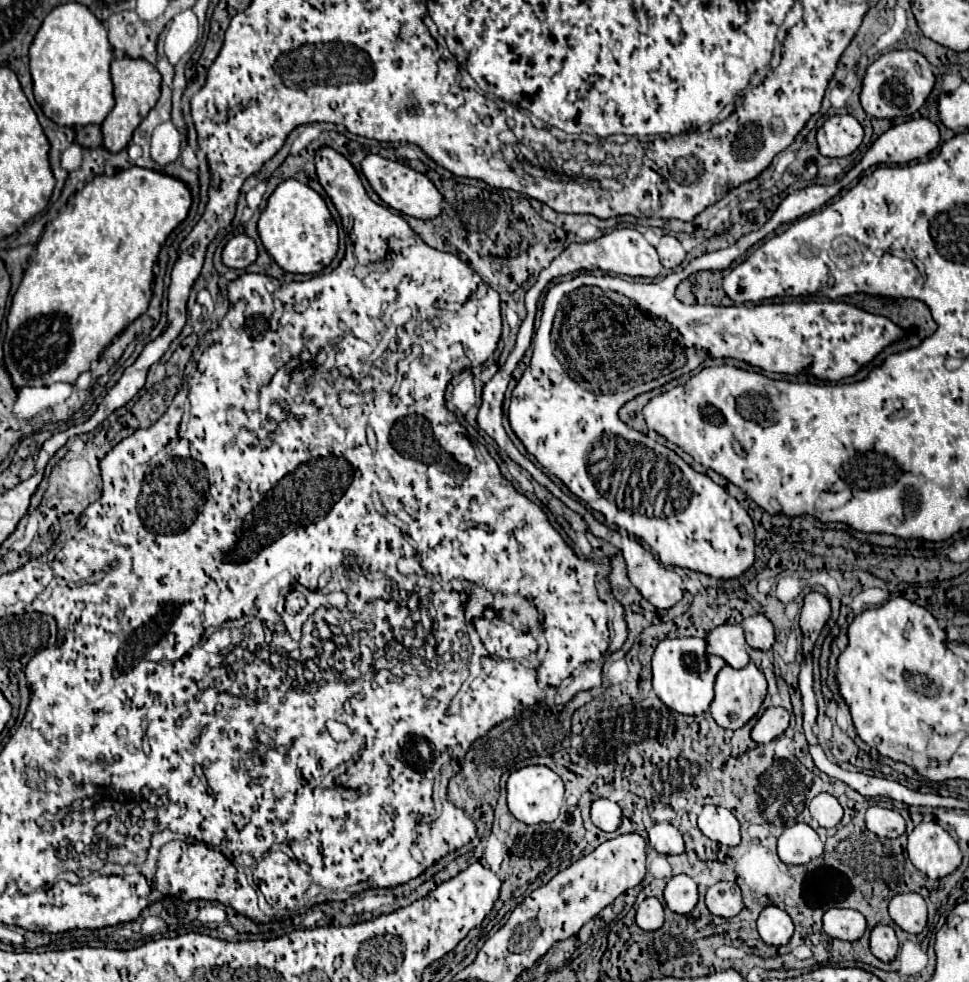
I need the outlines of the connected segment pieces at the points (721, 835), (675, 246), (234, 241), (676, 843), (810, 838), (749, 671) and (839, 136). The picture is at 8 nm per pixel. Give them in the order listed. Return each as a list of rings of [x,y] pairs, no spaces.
[[[704,805],[698,815],[698,827],[706,837],[710,837],[722,845],[738,845],[740,843],[740,823],[724,807]]]
[[[662,235],[656,251],[666,269],[676,269],[684,261],[684,249],[682,249],[680,241],[672,235]]]
[[[236,235],[226,243],[222,251],[222,263],[232,269],[244,269],[256,261],[256,255],[256,243],[248,235]]]
[[[656,823],[648,831],[648,841],[658,853],[666,855],[680,855],[684,851],[684,839],[682,833],[670,825],[670,823]]]
[[[796,823],[792,827],[786,827],[784,833],[778,837],[778,857],[786,865],[808,863],[814,857],[822,855],[822,851],[824,843],[820,841],[818,833],[806,823]]]
[[[724,665],[720,673],[716,675],[714,683],[714,699],[710,703],[710,713],[714,721],[724,729],[740,729],[744,723],[748,723],[760,709],[764,697],[766,697],[766,679],[764,673],[756,665],[746,665],[744,669],[732,669],[730,665]]]
[[[834,115],[818,129],[816,143],[824,157],[846,157],[862,143],[862,137],[864,129],[852,115]]]

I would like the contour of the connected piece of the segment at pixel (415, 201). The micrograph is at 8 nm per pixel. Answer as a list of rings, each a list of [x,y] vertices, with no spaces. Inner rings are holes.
[[[366,155],[362,159],[360,167],[362,167],[362,173],[368,179],[370,187],[376,191],[376,195],[388,207],[392,207],[404,215],[416,217],[416,219],[434,219],[440,215],[444,197],[438,193],[438,189],[432,185],[432,181],[426,175],[410,169],[408,165],[404,165],[400,161],[390,161],[380,155]]]

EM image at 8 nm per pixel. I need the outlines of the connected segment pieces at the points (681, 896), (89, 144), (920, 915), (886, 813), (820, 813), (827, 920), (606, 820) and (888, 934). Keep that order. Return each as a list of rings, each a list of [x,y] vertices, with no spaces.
[[[674,875],[664,889],[664,901],[674,913],[690,913],[698,903],[698,889],[692,877]]]
[[[86,125],[86,127],[78,127],[76,129],[76,139],[74,143],[78,143],[80,147],[86,149],[96,149],[102,145],[102,135],[100,135],[100,125]]]
[[[900,893],[890,899],[890,917],[906,933],[920,933],[926,927],[926,903],[918,893]]]
[[[868,807],[866,811],[866,827],[868,831],[876,833],[878,837],[900,837],[906,831],[906,823],[902,815],[894,809],[884,809],[884,807]]]
[[[820,793],[816,795],[810,805],[810,815],[814,821],[818,821],[820,827],[836,827],[844,815],[842,805],[838,803],[838,799],[830,793]]]
[[[832,907],[822,915],[822,929],[834,939],[856,941],[862,937],[866,929],[866,919],[862,913],[854,909],[838,909]]]
[[[596,799],[592,803],[592,823],[602,831],[616,831],[622,821],[622,811],[618,803],[610,799]]]
[[[876,925],[870,933],[870,951],[884,963],[892,961],[898,953],[898,939],[894,935],[894,929],[888,925]]]

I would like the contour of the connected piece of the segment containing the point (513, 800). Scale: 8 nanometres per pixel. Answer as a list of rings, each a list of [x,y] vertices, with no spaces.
[[[528,765],[518,771],[512,771],[508,781],[506,781],[506,791],[508,791],[508,809],[510,813],[528,825],[536,823],[550,823],[558,817],[560,805],[564,801],[564,783],[562,779],[548,767],[544,765]]]

